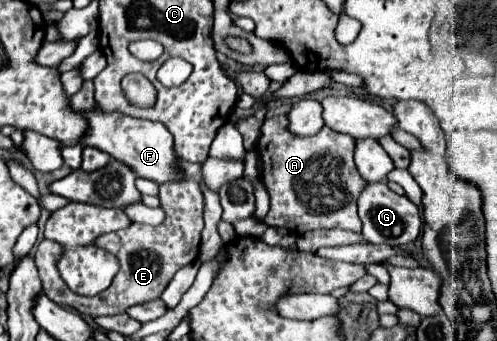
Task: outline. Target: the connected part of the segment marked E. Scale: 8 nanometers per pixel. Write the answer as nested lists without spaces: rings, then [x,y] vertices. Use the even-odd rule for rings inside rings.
[[[183,180],[175,184],[163,184],[159,192],[159,200],[161,200],[161,208],[167,214],[161,226],[131,224],[121,232],[103,234],[93,242],[103,250],[113,250],[113,252],[117,250],[119,260],[123,260],[121,272],[115,276],[113,284],[97,296],[79,296],[73,290],[69,290],[57,270],[57,262],[63,256],[63,248],[57,242],[47,238],[39,242],[35,264],[39,268],[39,278],[43,282],[45,296],[57,304],[67,304],[85,316],[125,314],[131,306],[159,300],[169,280],[173,278],[173,274],[183,266],[195,262],[199,256],[199,242],[201,242],[201,230],[203,230],[203,194],[195,180]]]

